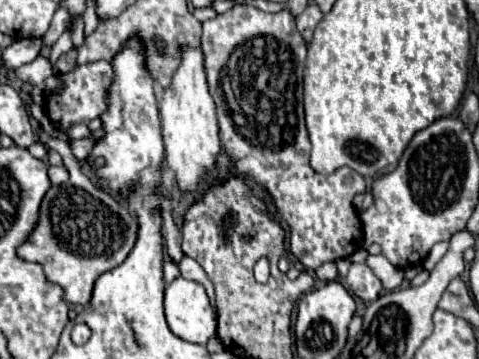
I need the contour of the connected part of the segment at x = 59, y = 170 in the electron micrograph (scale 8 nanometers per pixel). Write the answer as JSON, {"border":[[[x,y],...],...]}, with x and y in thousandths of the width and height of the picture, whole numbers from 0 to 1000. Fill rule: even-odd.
{"border":[[[102,462],[102,501],[111,518],[140,507],[140,496],[144,496],[144,479],[136,462]]]}

